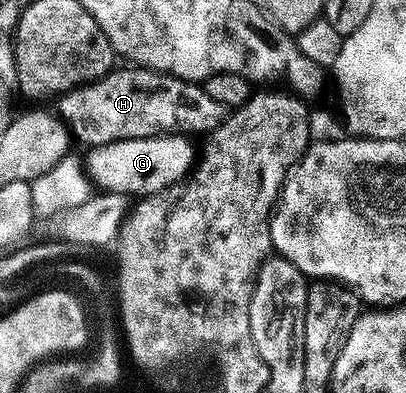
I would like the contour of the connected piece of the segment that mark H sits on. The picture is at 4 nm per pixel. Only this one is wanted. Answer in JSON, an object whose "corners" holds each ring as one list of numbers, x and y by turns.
{"corners":[[125,65,125,68,114,69,102,79,82,87,71,89,56,100,56,114,65,122,74,136,77,135,86,143,86,148,102,147,115,141,142,139,156,135,183,135,186,137,204,136,225,122,227,109,220,101,215,101,205,92,199,83,188,83,174,75,164,75,161,71,151,71,136,65]]}

